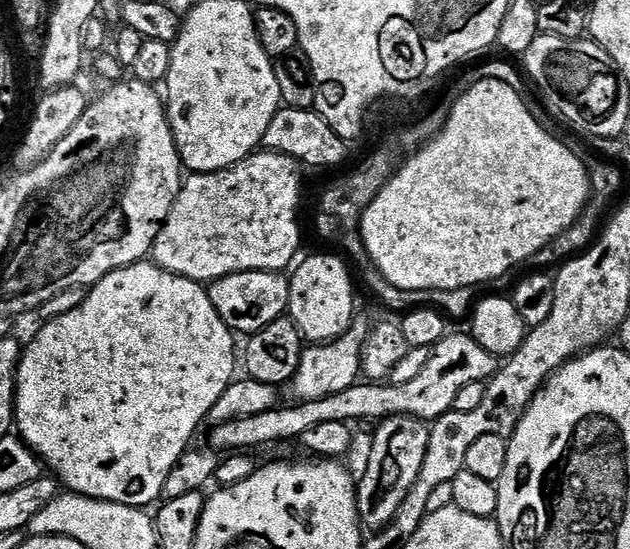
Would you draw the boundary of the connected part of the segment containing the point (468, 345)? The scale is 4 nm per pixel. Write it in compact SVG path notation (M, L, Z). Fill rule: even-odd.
M447 334L432 348L430 360L412 381L398 386L387 385L382 381L359 381L344 389L344 393L332 393L320 401L295 402L294 407L279 405L271 411L256 413L256 417L240 417L227 423L219 423L213 428L209 446L215 452L240 451L244 447L266 447L269 443L282 443L285 439L301 440L302 434L315 425L327 421L340 421L353 424L354 419L391 419L393 415L412 415L417 419L433 421L454 410L456 393L464 385L486 383L493 379L500 366L499 356L488 353L484 345L475 341L473 334Z

